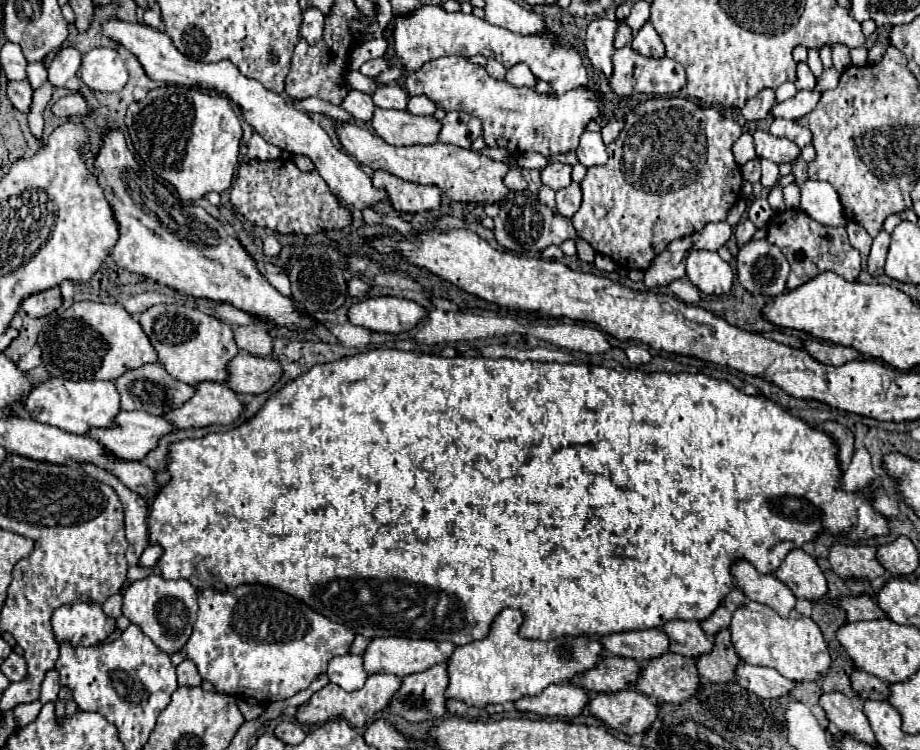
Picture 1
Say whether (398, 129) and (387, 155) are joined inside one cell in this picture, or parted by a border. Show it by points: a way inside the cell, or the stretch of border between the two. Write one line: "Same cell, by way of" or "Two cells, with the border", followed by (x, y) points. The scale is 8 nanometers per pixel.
Two cells, with the border (369, 127), (373, 133), (376, 133), (384, 142), (392, 146), (426, 145), (435, 144), (439, 141)

